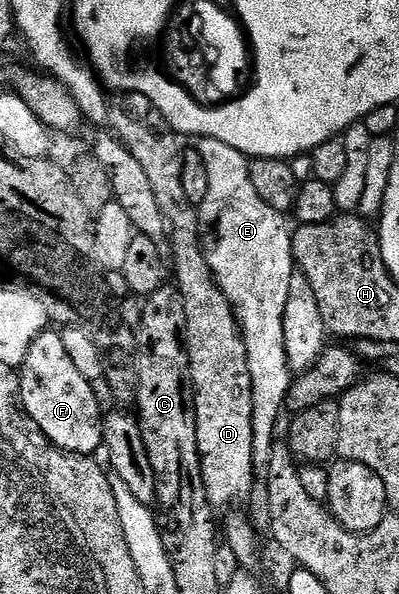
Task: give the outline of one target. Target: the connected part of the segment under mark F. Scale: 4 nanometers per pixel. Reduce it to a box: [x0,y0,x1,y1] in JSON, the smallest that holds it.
[20,328,104,455]

